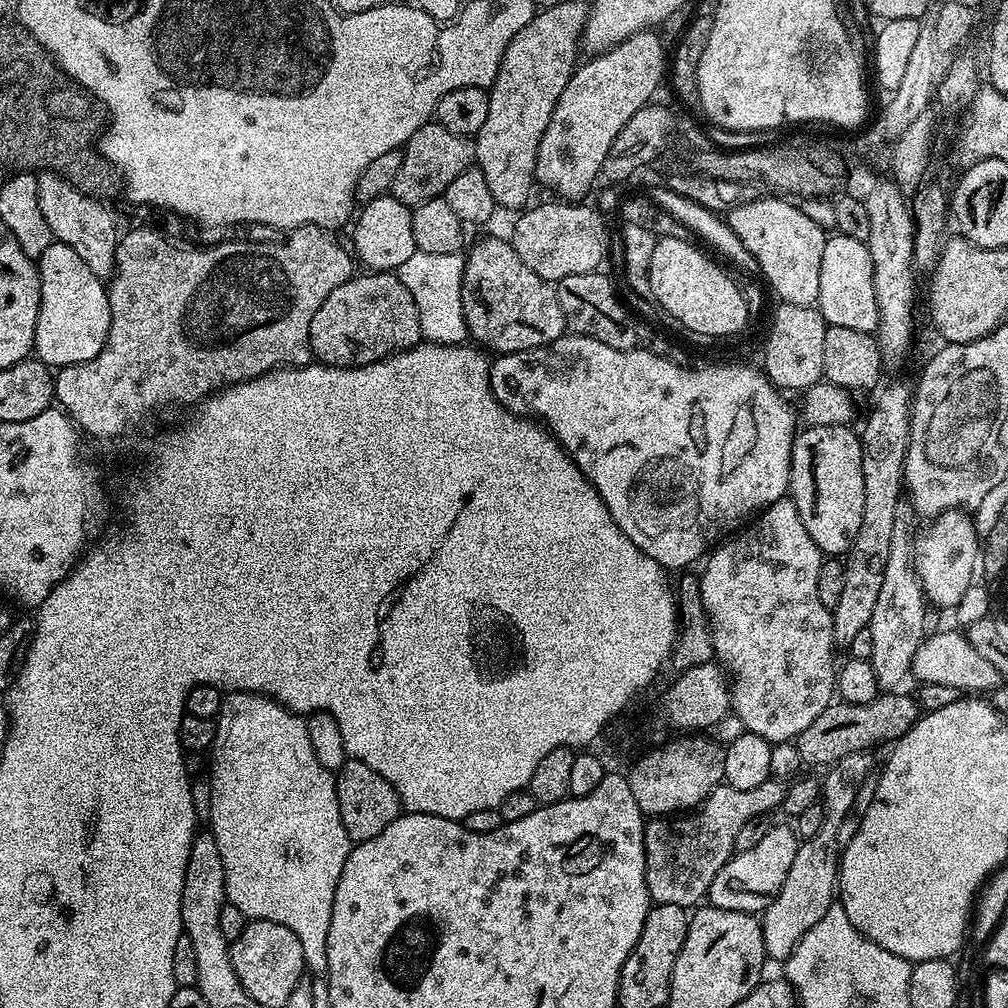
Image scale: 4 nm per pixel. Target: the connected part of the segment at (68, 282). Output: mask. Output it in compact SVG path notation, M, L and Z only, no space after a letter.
M53 242L38 258L40 269L40 309L36 323L35 359L59 370L69 364L94 359L108 337L112 315L105 281L100 280L78 258L70 246Z

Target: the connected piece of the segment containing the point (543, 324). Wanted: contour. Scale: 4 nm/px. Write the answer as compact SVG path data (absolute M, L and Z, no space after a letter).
M496 236L478 241L464 256L462 306L469 337L473 341L481 340L476 342L485 349L493 348L496 354L545 348L566 332L555 287L538 278L538 274L518 258L507 239L499 240Z

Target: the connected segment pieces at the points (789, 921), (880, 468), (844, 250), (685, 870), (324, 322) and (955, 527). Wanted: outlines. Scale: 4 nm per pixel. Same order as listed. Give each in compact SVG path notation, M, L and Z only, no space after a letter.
M868 752L846 754L841 760L831 765L825 771L828 773L822 776L822 803L824 805L822 826L818 826L818 834L814 834L814 838L801 843L798 854L794 854L794 863L790 865L790 870L786 873L786 882L782 882L778 894L773 896L772 901L762 913L760 929L764 939L764 954L769 961L783 962L787 960L788 955L798 946L802 934L806 934L806 930L810 930L810 926L814 926L814 922L819 922L822 914L826 914L826 910L830 910L830 906L834 903L834 897L838 892L838 849L841 847L839 827L850 808L854 806L854 798L858 794L860 784L873 771L870 757Z
M900 380L886 384L879 389L880 397L877 398L864 429L859 429L858 432L862 446L862 486L866 486L866 507L862 514L862 530L858 530L854 546L842 560L846 574L842 599L836 608L831 609L832 642L837 649L851 649L855 636L863 628L867 628L872 620L878 593L882 591L886 562L890 558L892 542L897 535L896 511L900 508L900 496L902 500L904 459L908 453L908 435L912 425L912 388L910 384L903 384Z
M839 234L825 239L815 307L819 308L825 324L829 326L846 326L850 330L871 333L877 331L879 308L874 290L874 266L865 241Z
M775 778L762 782L762 786L754 786L754 790L738 790L721 782L687 815L649 819L644 826L649 901L687 909L699 905L707 897L718 870L734 855L738 830L742 830L750 818L775 813L780 808L785 787L785 781Z
M369 271L368 276L353 275L351 280L342 282L338 290L330 290L330 298L318 306L318 314L314 314L314 322L310 322L308 342L310 352L319 363L332 364L336 368L355 368L366 364L378 364L389 356L403 354L421 343L420 315L418 306L414 306L414 298L406 286L402 286L399 275L392 272Z
M967 511L941 512L933 520L936 521L920 536L918 579L929 605L940 610L952 610L974 583L972 575L977 575L981 563L982 540L977 533L975 519Z

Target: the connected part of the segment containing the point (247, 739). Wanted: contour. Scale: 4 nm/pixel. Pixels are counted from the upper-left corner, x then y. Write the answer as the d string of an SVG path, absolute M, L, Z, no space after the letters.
M229 691L223 697L215 722L207 823L222 854L227 903L238 906L249 920L269 920L297 930L327 930L338 878L342 878L342 866L346 866L354 841L346 834L346 826L342 826L338 814L335 775L318 762L314 746L310 746L307 719L258 692Z

